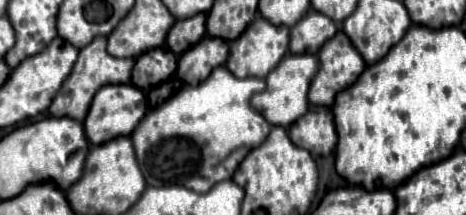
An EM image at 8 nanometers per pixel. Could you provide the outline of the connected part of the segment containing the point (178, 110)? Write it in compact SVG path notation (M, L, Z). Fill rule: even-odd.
M220 65L200 85L182 87L174 95L174 111L166 101L150 111L130 135L146 183L152 187L182 185L206 193L216 181L230 179L240 161L270 133L272 125L250 105L252 93L262 89L262 79L238 79Z

